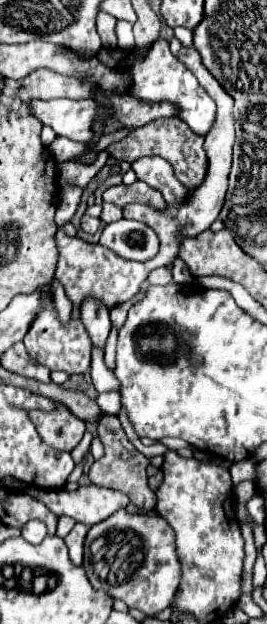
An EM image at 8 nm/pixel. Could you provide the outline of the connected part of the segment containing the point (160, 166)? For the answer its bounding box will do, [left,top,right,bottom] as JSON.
[132,157,188,203]

